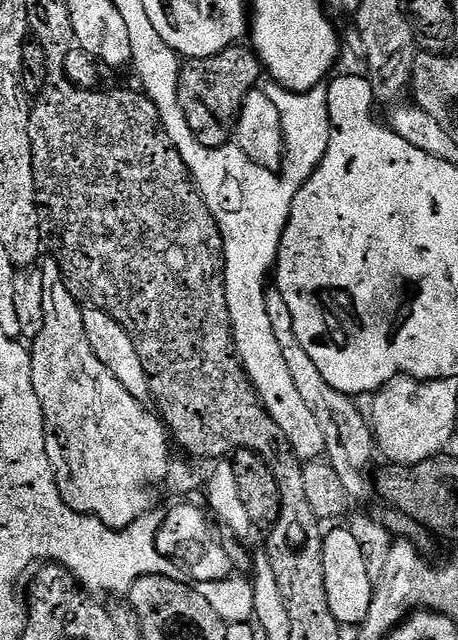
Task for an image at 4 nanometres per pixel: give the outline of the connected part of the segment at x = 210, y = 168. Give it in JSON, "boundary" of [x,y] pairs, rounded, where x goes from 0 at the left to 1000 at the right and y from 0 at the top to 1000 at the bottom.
{"boundary":[[[410,188],[402,192],[402,208],[378,214],[373,222],[397,242],[489,373],[493,470],[507,498],[515,556],[539,594],[566,616],[587,648],[620,670],[635,705],[648,708],[640,709],[655,717],[697,716],[707,708],[707,675],[633,589],[633,573],[624,570],[585,491],[581,447],[603,413],[620,358],[629,353],[638,308],[616,308],[609,269],[559,256],[517,227],[500,223],[485,231],[450,230],[421,208]]]}

